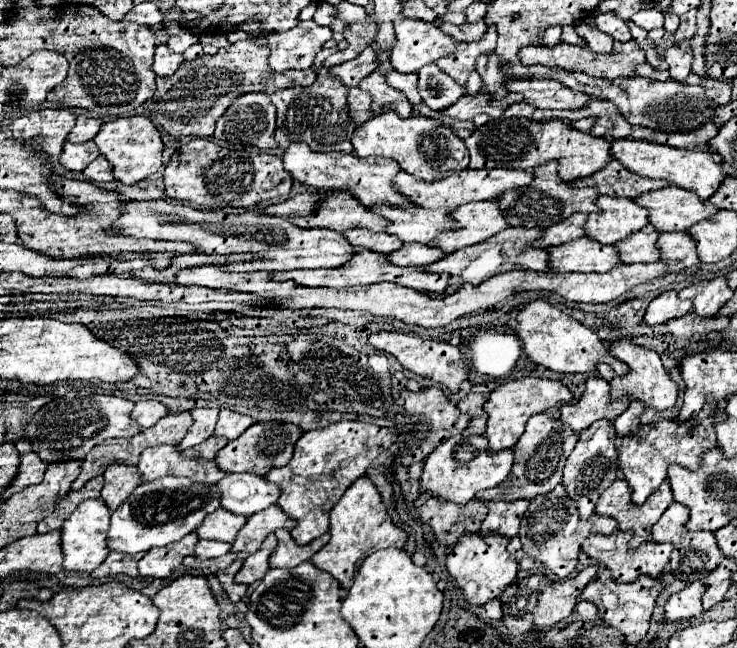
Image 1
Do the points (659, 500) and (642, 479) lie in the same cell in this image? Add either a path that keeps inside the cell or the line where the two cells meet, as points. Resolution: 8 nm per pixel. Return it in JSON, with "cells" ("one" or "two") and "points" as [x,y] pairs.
{"cells":"two","points":[[624,479],[632,488],[631,500],[635,506],[643,505],[646,499],[667,480]]}

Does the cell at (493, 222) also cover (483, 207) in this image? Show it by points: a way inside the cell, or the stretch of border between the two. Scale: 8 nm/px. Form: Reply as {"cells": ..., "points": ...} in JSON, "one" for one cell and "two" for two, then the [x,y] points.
{"cells":"one","points":[[488,215]]}

